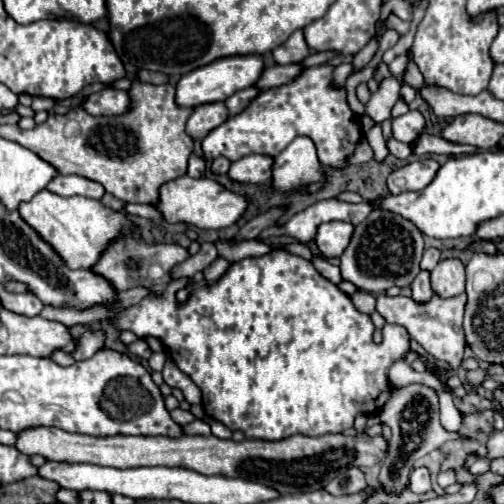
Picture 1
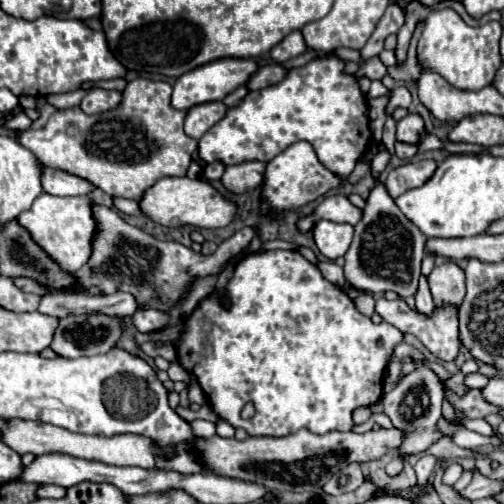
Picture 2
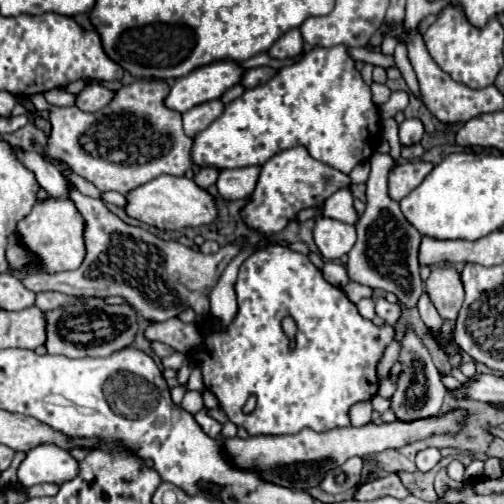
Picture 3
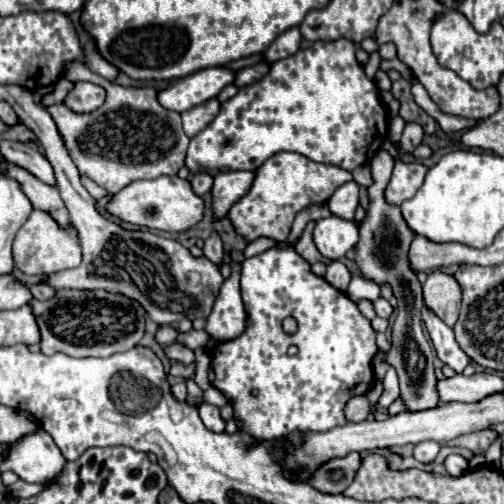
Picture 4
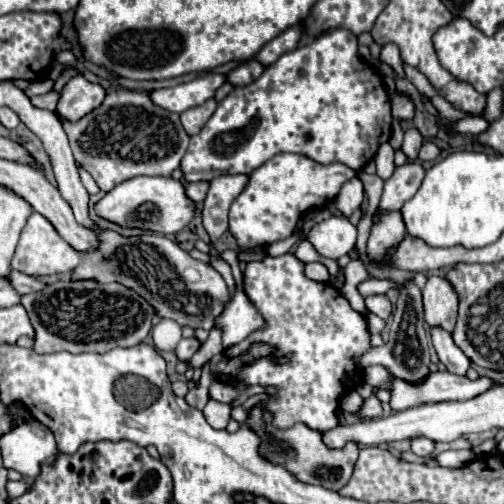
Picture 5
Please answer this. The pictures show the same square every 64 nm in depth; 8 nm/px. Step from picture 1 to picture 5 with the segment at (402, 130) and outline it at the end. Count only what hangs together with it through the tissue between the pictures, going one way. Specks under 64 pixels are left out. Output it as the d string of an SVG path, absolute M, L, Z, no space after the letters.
M408 130L404 134L404 144L402 144L402 152L408 156L408 160L418 160L418 150L422 146L422 136L418 130Z

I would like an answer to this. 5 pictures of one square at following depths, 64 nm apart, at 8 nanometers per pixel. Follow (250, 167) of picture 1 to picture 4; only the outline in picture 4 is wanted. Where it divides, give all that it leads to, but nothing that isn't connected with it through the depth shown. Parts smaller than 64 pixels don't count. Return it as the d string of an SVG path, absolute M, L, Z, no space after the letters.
M220 172L214 178L212 186L212 214L216 220L222 220L230 206L242 198L252 186L254 172Z

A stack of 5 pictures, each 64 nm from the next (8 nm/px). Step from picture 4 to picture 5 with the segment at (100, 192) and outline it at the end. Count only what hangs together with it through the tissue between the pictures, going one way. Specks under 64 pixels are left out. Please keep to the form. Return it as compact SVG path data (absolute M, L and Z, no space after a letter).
M76 162L76 166L78 166L78 172L80 172L80 180L82 180L82 184L84 184L84 188L90 192L90 194L96 194L98 192L98 184L94 182L94 178L82 168L82 164L80 162Z

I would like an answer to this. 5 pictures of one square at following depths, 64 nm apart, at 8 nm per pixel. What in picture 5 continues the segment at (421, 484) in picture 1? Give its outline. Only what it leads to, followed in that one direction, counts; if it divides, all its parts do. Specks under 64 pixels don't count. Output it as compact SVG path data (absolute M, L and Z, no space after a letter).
M416 436L410 442L412 442L412 452L418 454L418 456L428 458L434 452L434 442L428 440L428 438L424 438L424 436Z

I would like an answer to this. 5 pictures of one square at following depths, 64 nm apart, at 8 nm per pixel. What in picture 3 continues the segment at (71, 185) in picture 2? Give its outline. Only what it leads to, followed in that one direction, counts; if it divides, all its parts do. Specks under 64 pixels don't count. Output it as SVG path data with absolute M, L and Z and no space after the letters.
M14 146L12 152L16 154L16 158L30 170L36 174L38 184L56 198L62 198L64 194L68 194L68 182L64 180L58 164L52 164L50 160L42 158L42 154L38 154L36 150L24 150L20 146Z

